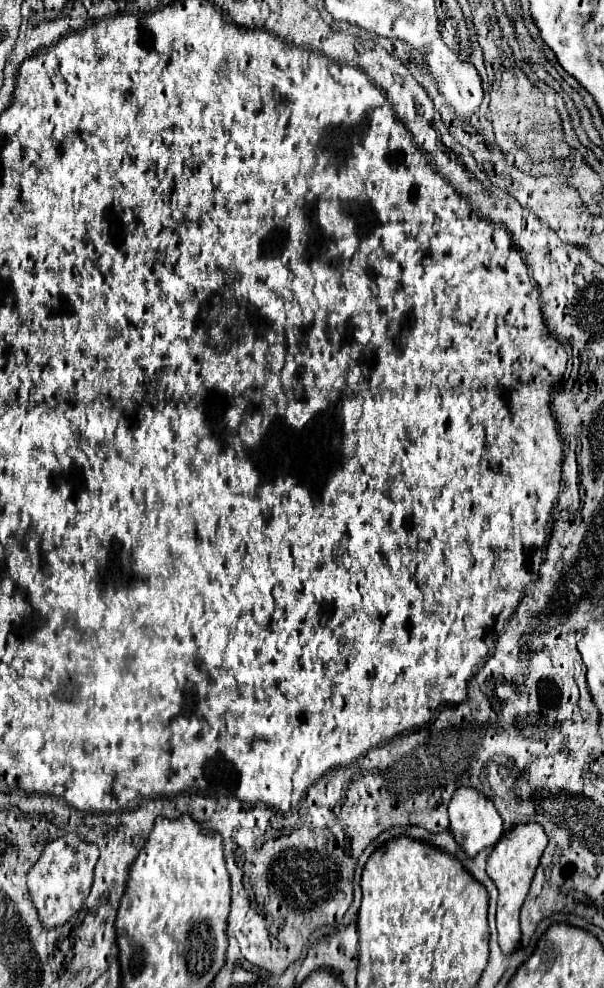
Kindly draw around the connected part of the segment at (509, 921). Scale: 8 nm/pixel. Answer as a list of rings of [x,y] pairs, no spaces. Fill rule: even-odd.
[[[526,823],[526,825],[516,825],[510,833],[506,833],[492,849],[490,857],[488,857],[488,877],[494,881],[494,885],[498,887],[498,913],[496,913],[496,921],[498,921],[498,941],[500,941],[500,949],[508,955],[512,953],[518,943],[520,943],[520,907],[528,895],[532,877],[536,873],[540,855],[544,853],[548,843],[548,837],[542,829],[542,825],[538,823]]]

